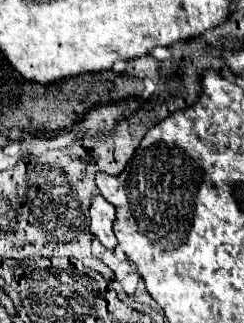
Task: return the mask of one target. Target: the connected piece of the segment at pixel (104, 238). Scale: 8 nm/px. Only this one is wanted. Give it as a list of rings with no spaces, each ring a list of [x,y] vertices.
[[[95,194],[91,204],[91,232],[99,238],[99,242],[107,250],[113,250],[117,246],[117,238],[113,234],[113,222],[115,222],[115,208],[101,194]]]

